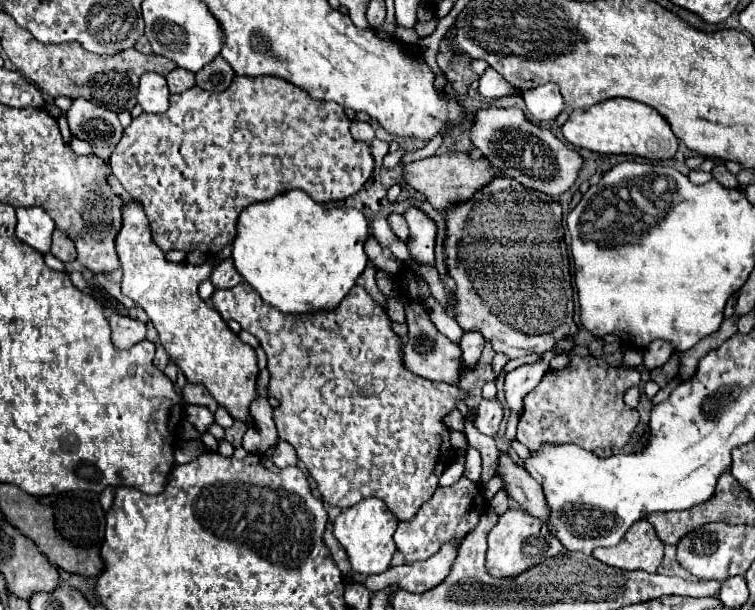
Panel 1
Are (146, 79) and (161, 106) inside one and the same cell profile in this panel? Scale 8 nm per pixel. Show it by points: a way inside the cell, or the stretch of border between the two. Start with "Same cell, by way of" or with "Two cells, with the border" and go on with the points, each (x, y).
Same cell, by way of (152, 95)

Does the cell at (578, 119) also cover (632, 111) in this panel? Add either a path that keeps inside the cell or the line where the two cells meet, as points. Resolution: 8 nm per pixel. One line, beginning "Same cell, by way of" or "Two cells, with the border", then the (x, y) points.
Same cell, by way of (606, 117)

